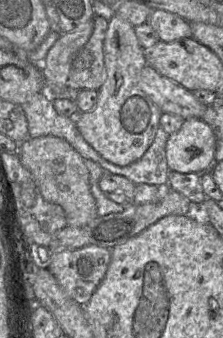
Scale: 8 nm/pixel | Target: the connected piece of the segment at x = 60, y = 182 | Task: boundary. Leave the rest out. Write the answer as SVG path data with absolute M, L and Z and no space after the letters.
M55 136L28 137L19 143L18 156L32 175L42 197L63 208L67 225L85 226L98 216L85 161L67 141Z

